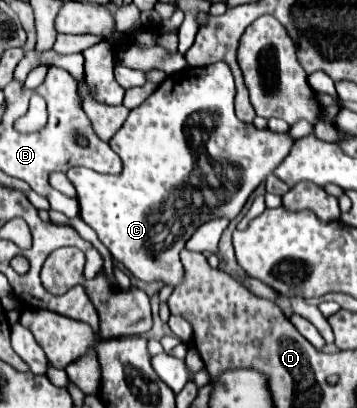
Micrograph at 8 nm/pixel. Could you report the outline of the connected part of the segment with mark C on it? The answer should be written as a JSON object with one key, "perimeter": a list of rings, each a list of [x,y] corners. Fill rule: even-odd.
{"perimeter":[[[220,61],[220,63],[208,65],[208,67],[190,67],[190,69],[182,69],[178,73],[168,75],[162,81],[162,85],[158,85],[158,89],[140,107],[130,111],[126,123],[110,139],[110,147],[122,159],[122,173],[120,175],[100,175],[100,173],[92,171],[92,169],[86,169],[86,167],[74,167],[66,175],[68,175],[70,183],[76,187],[82,221],[88,223],[96,231],[98,239],[110,249],[112,257],[118,263],[122,263],[132,275],[136,275],[144,283],[158,281],[158,283],[180,285],[184,281],[184,267],[180,263],[180,251],[184,249],[184,245],[190,239],[190,235],[200,225],[204,225],[204,223],[208,223],[212,219],[234,219],[240,213],[240,209],[244,207],[244,203],[250,197],[250,193],[284,161],[284,157],[290,153],[292,145],[294,145],[294,137],[290,137],[290,133],[274,133],[270,129],[258,129],[254,125],[242,125],[242,121],[238,121],[238,117],[234,113],[234,79],[232,79],[232,73],[230,73],[228,65]]]}

